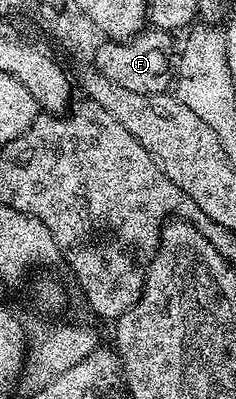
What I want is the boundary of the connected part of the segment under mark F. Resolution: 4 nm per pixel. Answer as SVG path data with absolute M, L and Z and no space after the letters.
M153 26L137 32L131 40L106 38L96 50L92 64L100 70L100 74L104 74L104 78L124 86L124 90L132 90L132 94L166 92L172 84L172 57L176 52L174 39L171 33Z

